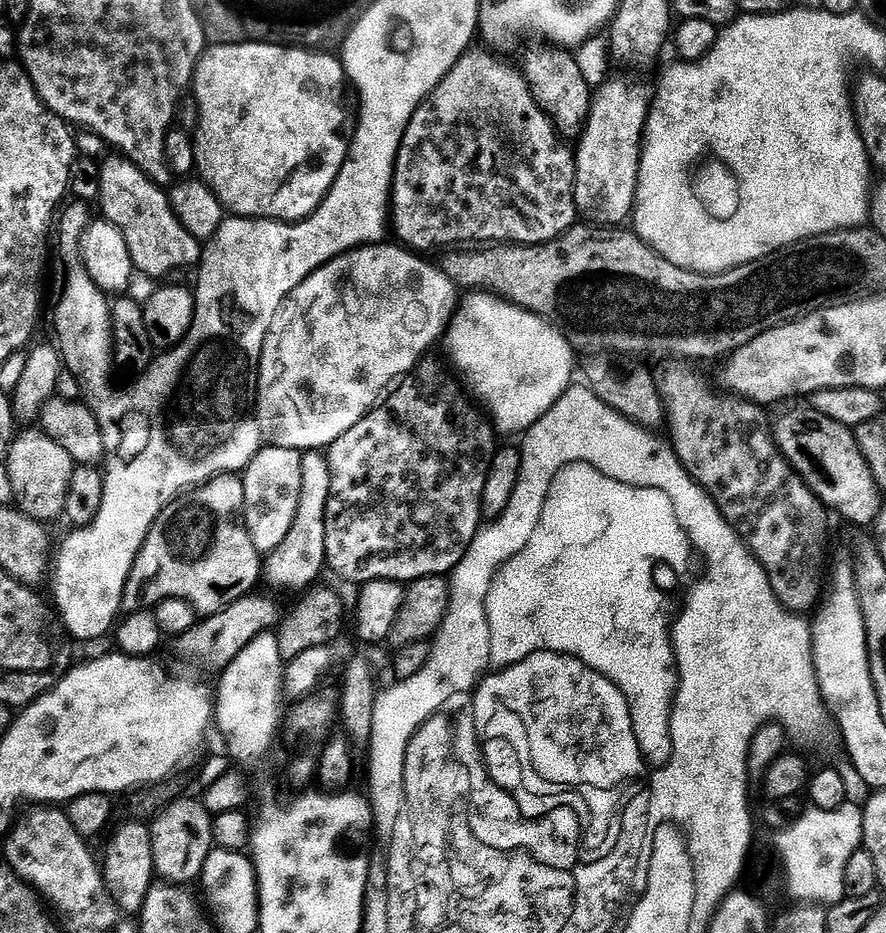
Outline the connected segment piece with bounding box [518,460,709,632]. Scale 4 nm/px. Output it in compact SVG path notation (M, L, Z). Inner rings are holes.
M570 460L566 464L562 464L554 474L552 474L552 480L546 488L546 494L544 494L544 500L540 504L540 514L538 514L538 520L528 536L528 540L524 542L524 546L518 550L518 552L528 552L528 544L532 544L532 536L536 536L536 528L540 528L540 524L544 524L544 512L548 512L548 500L552 500L552 488L560 488L560 484L564 484L564 480L568 480L568 476L564 476L564 472L572 472L572 468L592 468L592 472L596 472L596 476L604 476L604 480L612 480L612 484L624 484L624 488L636 488L636 492L660 492L660 496L664 496L664 500L668 500L668 504L672 504L672 516L676 516L676 528L680 528L680 536L684 536L684 556L656 556L656 560L652 560L652 588L656 588L656 592L660 592L660 600L664 600L664 632L670 630L672 626L672 620L674 620L674 594L682 594L684 596L684 590L688 590L690 594L694 594L694 590L706 582L709 576L709 556L705 555L704 549L700 548L699 544L696 544L692 539L692 533L688 532L688 529L684 527L683 521L680 520L679 513L676 512L675 499L665 491L664 488L660 488L659 485L653 484L634 484L632 481L622 480L619 476L610 476L608 472L600 468L600 465L592 463L590 460Z

